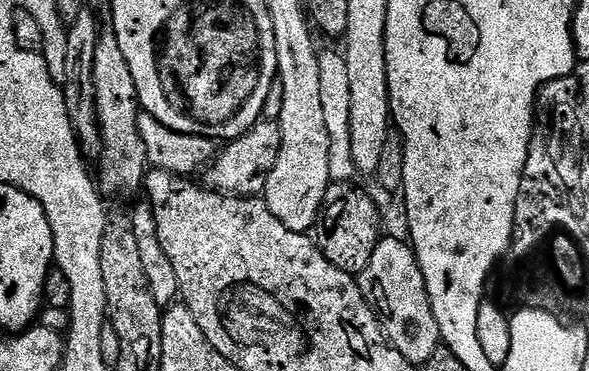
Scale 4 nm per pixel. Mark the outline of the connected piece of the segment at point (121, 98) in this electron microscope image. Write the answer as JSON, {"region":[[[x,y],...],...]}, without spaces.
{"region":[[[113,30],[101,33],[96,46],[92,78],[95,84],[95,110],[98,112],[99,130],[102,134],[102,170],[100,178],[98,177],[100,190],[106,196],[132,194],[137,189],[139,191],[145,183],[148,158],[139,134],[140,105],[136,82],[132,78],[132,70],[128,68],[128,58],[124,58],[124,50],[120,50]]]}

